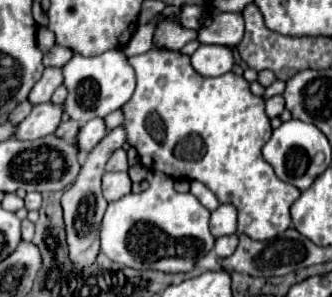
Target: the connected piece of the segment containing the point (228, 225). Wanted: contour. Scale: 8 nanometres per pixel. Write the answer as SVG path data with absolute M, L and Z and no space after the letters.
M219 205L211 213L211 235L223 237L223 235L233 235L237 231L237 211L233 205Z

